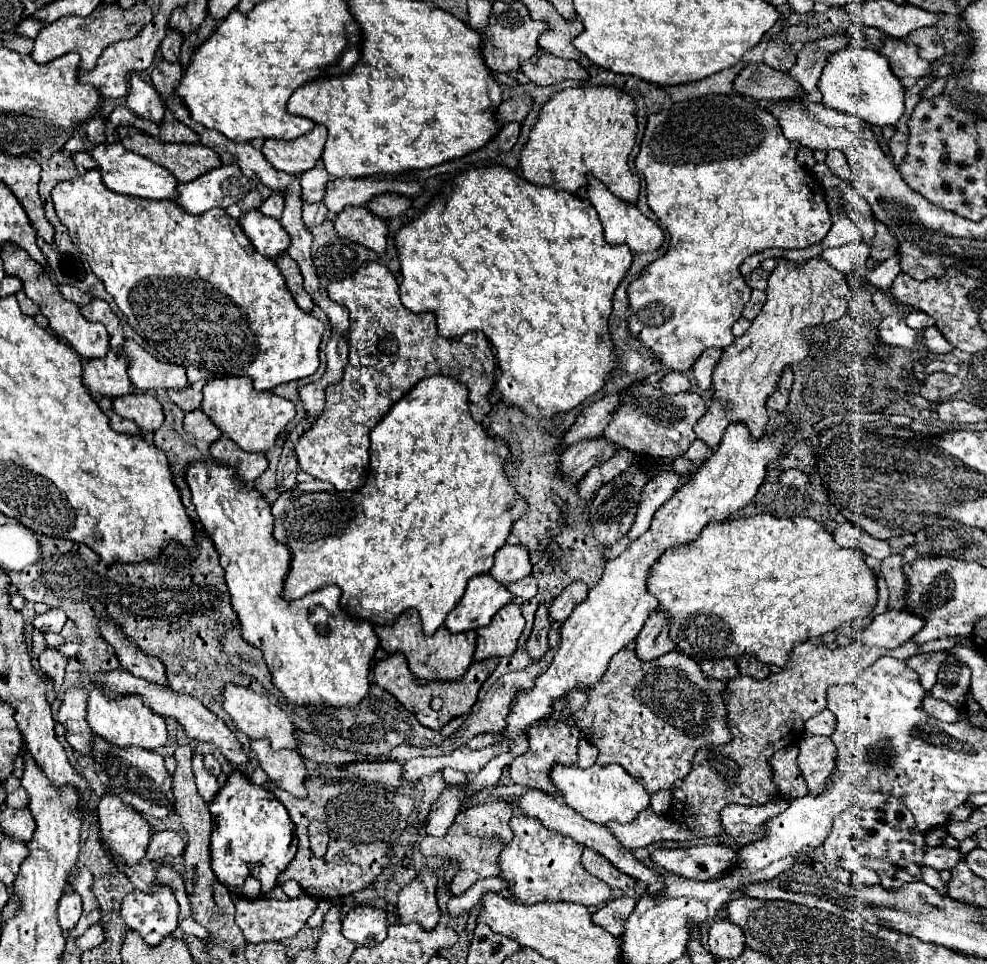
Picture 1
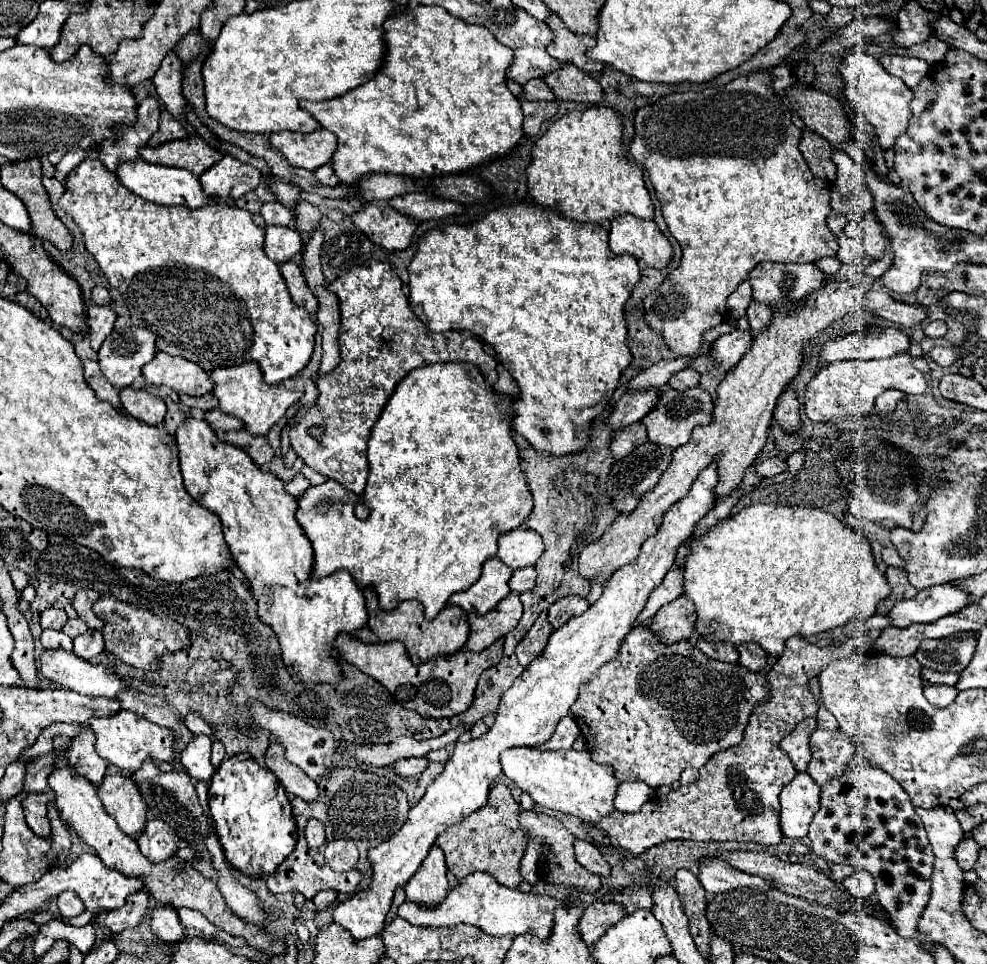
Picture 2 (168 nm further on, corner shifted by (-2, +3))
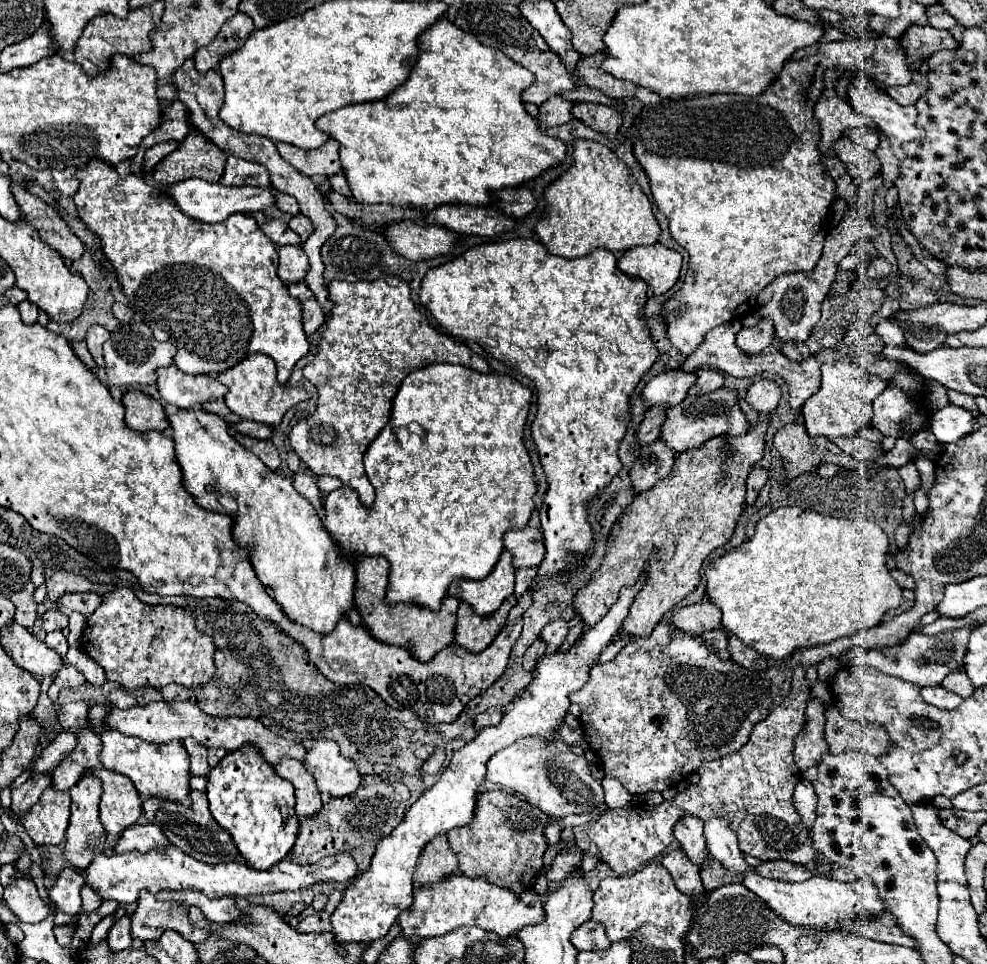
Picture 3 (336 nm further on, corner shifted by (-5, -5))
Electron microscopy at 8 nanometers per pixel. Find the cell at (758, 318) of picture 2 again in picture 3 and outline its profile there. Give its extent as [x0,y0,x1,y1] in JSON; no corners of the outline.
[774,337,810,361]

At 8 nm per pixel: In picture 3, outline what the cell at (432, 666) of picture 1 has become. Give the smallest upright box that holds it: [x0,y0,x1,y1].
[354,555,458,661]

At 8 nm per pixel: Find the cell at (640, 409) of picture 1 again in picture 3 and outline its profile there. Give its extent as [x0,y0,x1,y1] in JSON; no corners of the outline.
[660,387,750,453]

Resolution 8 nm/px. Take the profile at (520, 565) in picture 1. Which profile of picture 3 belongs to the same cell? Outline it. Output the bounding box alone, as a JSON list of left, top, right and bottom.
[504,527,546,567]

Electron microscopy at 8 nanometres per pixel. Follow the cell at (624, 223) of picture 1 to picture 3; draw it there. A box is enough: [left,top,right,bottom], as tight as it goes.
[618,243,682,295]

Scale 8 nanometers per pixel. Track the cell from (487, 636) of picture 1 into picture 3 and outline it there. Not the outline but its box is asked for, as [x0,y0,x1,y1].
[454,595,516,653]

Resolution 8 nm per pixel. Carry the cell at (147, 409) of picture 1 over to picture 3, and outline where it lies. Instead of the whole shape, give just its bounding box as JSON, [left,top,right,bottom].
[122,389,170,431]

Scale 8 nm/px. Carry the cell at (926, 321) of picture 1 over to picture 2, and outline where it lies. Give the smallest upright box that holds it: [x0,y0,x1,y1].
[925,321,947,339]

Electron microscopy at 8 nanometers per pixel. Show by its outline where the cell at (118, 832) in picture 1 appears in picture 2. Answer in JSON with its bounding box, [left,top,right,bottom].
[97,771,147,837]

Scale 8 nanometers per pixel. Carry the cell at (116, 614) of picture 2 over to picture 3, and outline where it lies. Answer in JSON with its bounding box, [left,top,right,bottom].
[80,589,216,691]

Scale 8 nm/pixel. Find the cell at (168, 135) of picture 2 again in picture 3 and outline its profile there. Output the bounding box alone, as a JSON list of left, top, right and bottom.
[142,141,178,173]

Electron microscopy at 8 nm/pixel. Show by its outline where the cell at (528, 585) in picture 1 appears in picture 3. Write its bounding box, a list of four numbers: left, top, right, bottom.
[514,567,536,597]

